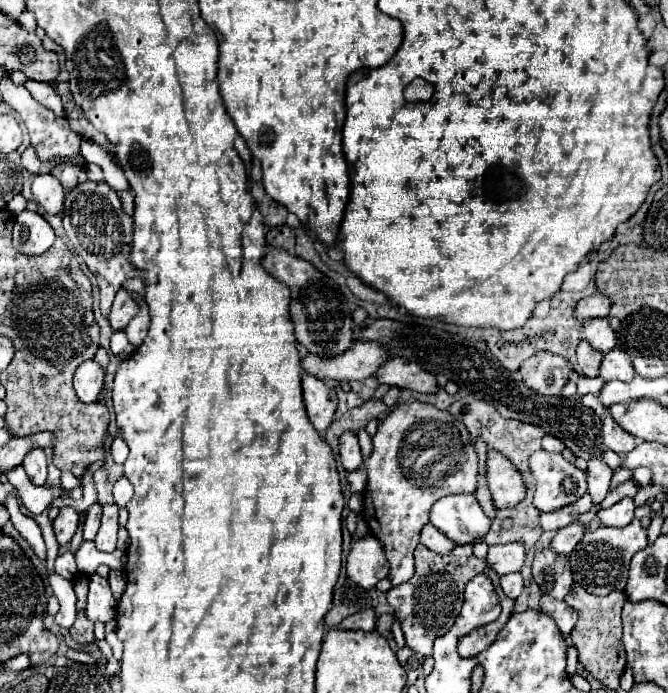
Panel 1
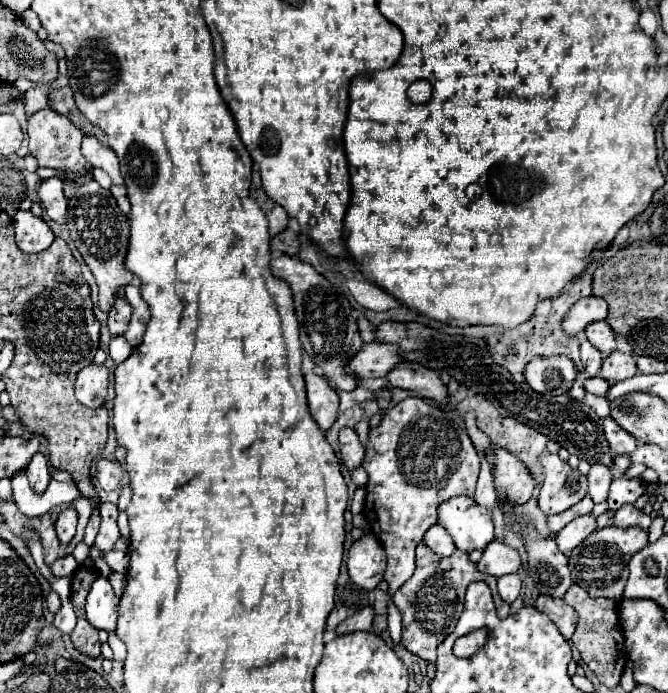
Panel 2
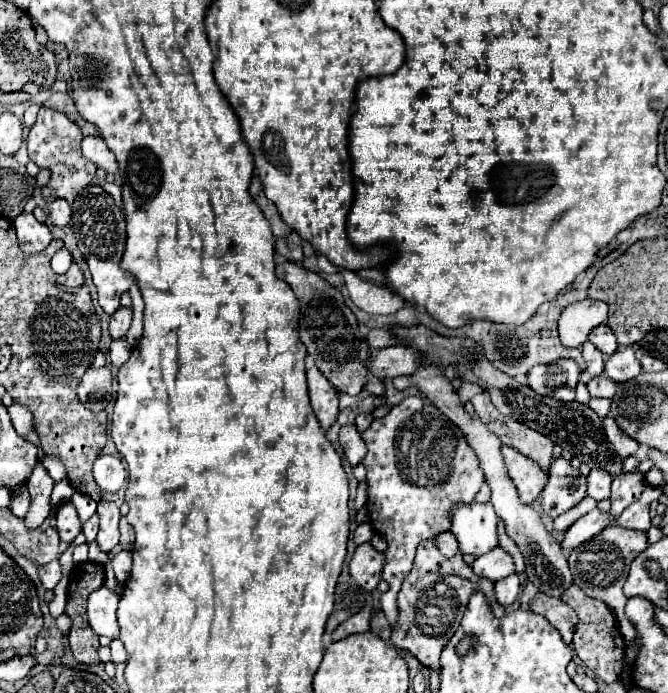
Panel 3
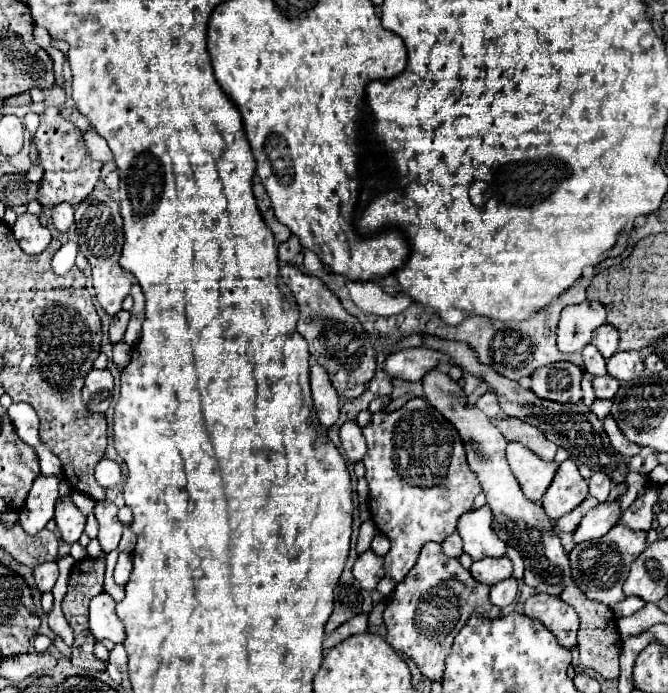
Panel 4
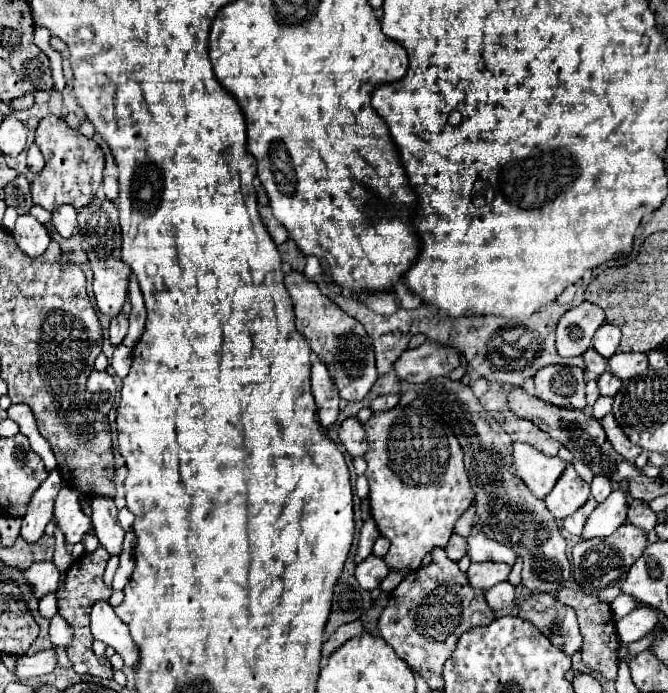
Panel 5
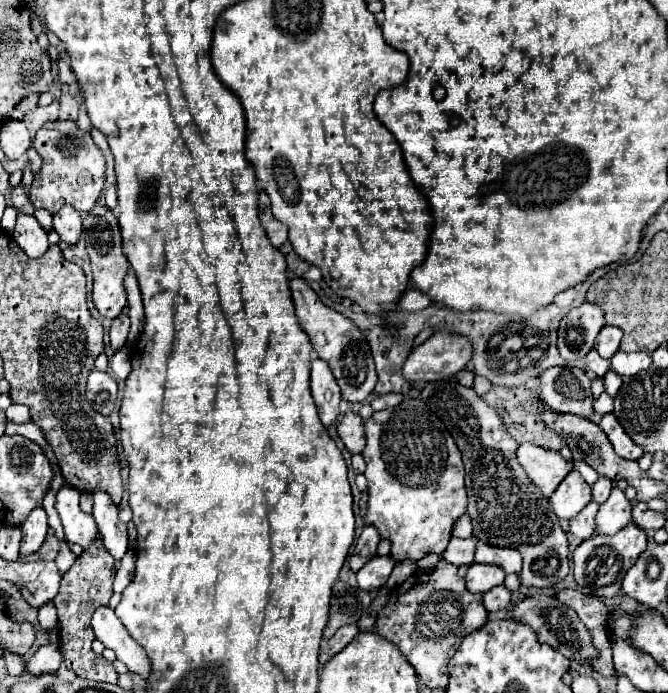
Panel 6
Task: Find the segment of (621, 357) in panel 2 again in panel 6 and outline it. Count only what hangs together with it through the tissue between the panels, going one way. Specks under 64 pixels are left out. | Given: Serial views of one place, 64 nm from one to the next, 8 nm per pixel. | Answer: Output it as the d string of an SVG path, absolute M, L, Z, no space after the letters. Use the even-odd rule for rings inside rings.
M616 352L612 356L612 368L622 376L634 376L640 370L646 370L652 364L652 358L648 352Z

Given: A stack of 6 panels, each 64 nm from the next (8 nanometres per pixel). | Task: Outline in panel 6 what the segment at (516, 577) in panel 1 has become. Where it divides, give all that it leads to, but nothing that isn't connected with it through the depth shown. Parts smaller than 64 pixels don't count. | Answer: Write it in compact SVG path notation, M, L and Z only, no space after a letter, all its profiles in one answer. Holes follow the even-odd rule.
M504 586L492 588L488 594L484 594L484 608L488 612L498 612L510 604L510 592Z

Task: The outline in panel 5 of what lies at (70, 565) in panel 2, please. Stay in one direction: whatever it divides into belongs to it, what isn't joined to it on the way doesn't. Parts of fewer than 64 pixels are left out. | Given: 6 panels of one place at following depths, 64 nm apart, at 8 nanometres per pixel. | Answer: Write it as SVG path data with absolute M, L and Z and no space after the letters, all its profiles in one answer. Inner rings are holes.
M36 562L30 568L22 570L26 582L34 588L34 596L40 600L46 594L56 592L58 588L58 580L60 580L60 572L52 562Z

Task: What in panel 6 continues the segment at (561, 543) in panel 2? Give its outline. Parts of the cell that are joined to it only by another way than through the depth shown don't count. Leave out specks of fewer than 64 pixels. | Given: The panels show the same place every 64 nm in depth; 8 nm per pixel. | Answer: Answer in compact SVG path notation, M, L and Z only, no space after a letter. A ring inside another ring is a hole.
M614 488L610 498L598 510L596 534L616 534L630 522L632 522L632 502L620 488Z

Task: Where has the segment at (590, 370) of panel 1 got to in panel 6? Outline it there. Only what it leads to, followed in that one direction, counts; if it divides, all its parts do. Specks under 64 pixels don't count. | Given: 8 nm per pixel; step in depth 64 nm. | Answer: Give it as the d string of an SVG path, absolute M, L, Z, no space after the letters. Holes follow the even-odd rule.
M590 350L588 356L586 356L586 366L596 374L596 376L604 376L608 370L610 370L610 360L604 360L598 352Z

